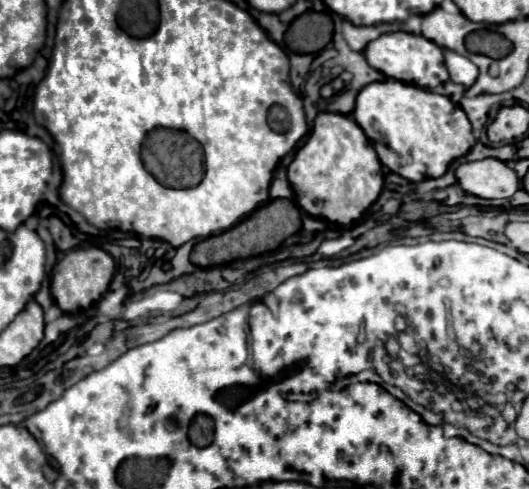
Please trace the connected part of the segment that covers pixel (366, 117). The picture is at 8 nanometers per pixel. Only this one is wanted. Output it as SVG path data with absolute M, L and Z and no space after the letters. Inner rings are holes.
M392 78L360 90L354 120L370 138L380 162L412 182L442 176L452 160L462 158L474 146L472 124L458 104L448 96Z

